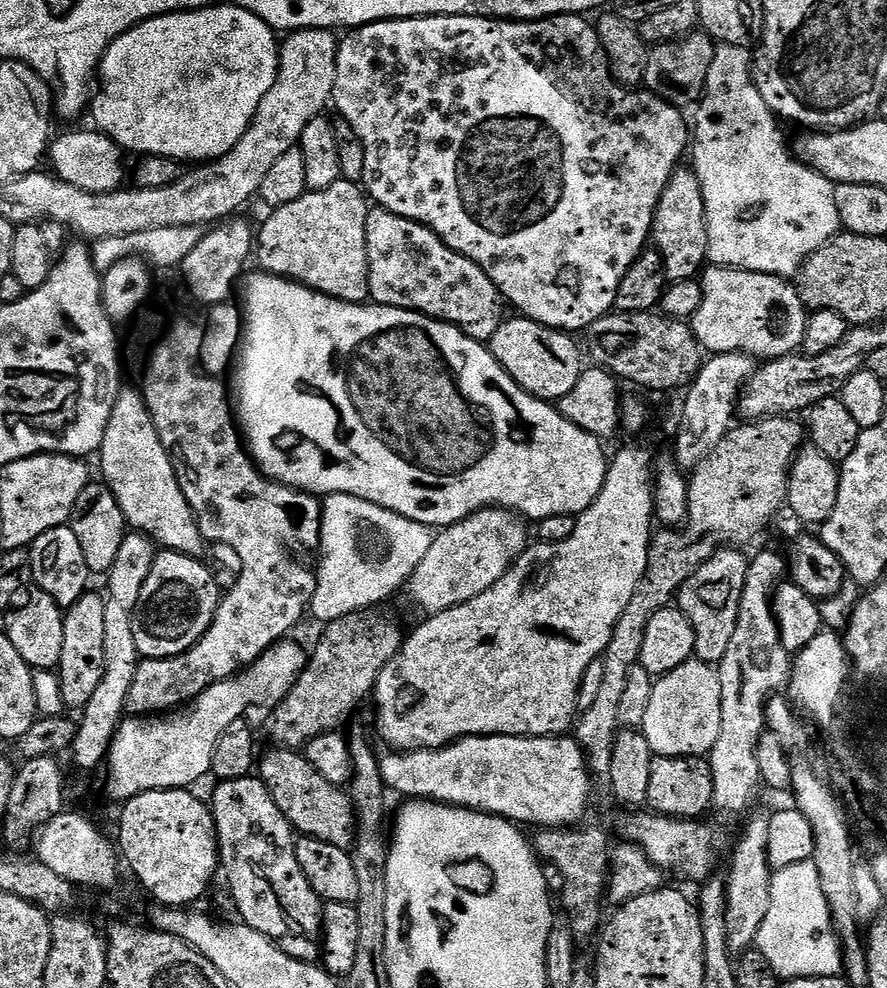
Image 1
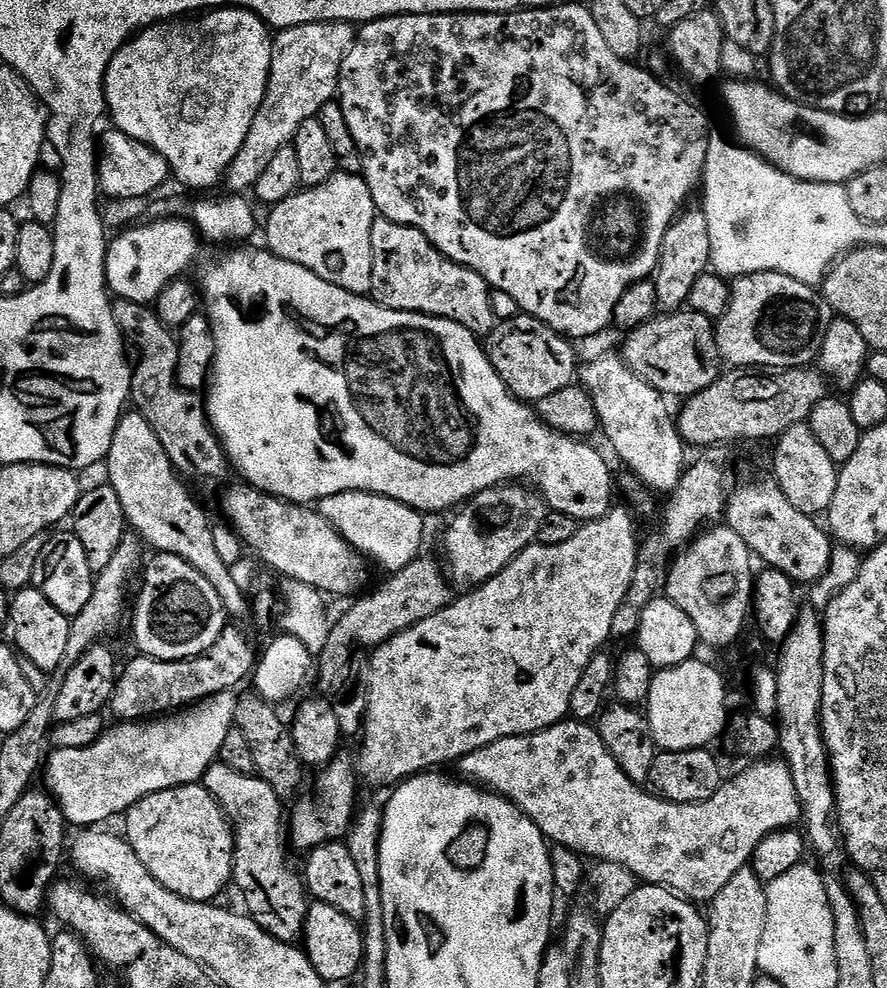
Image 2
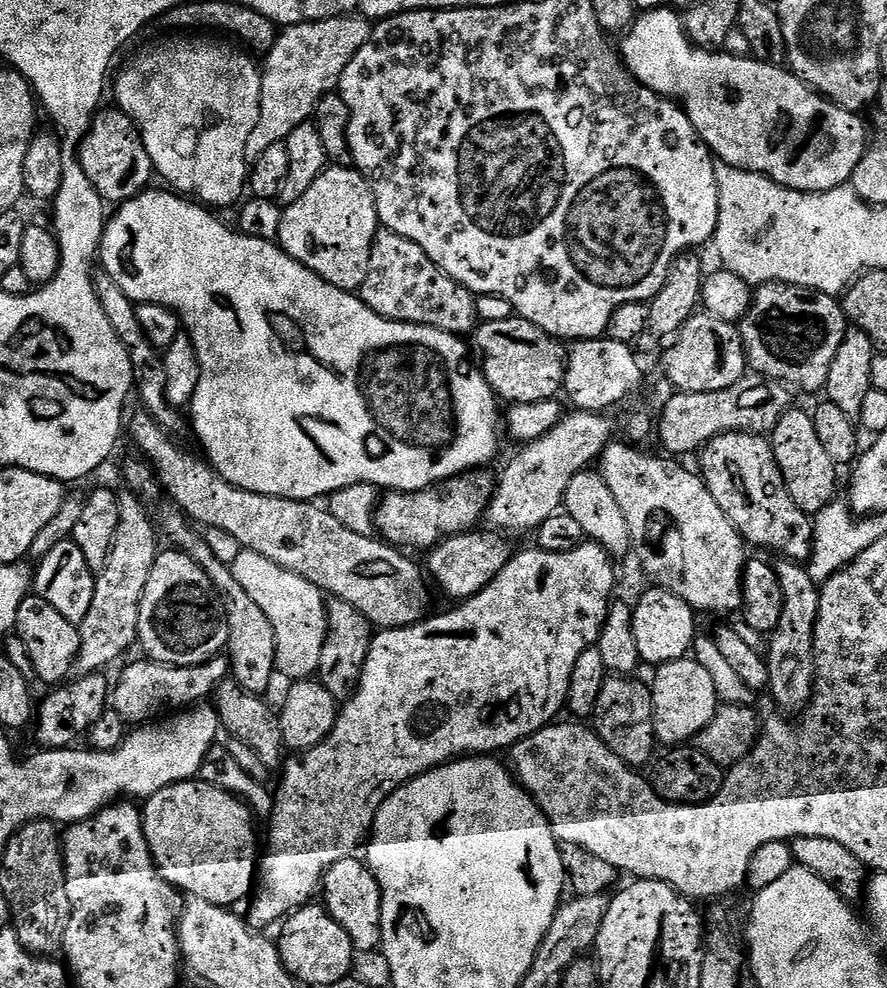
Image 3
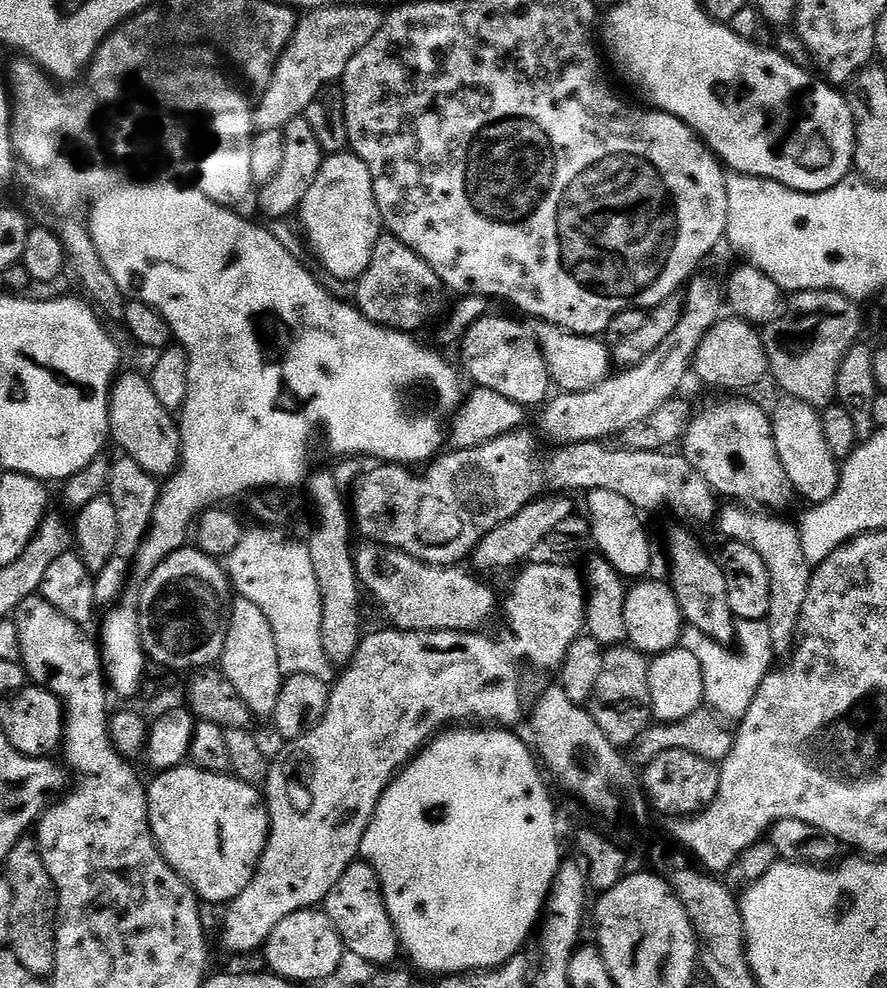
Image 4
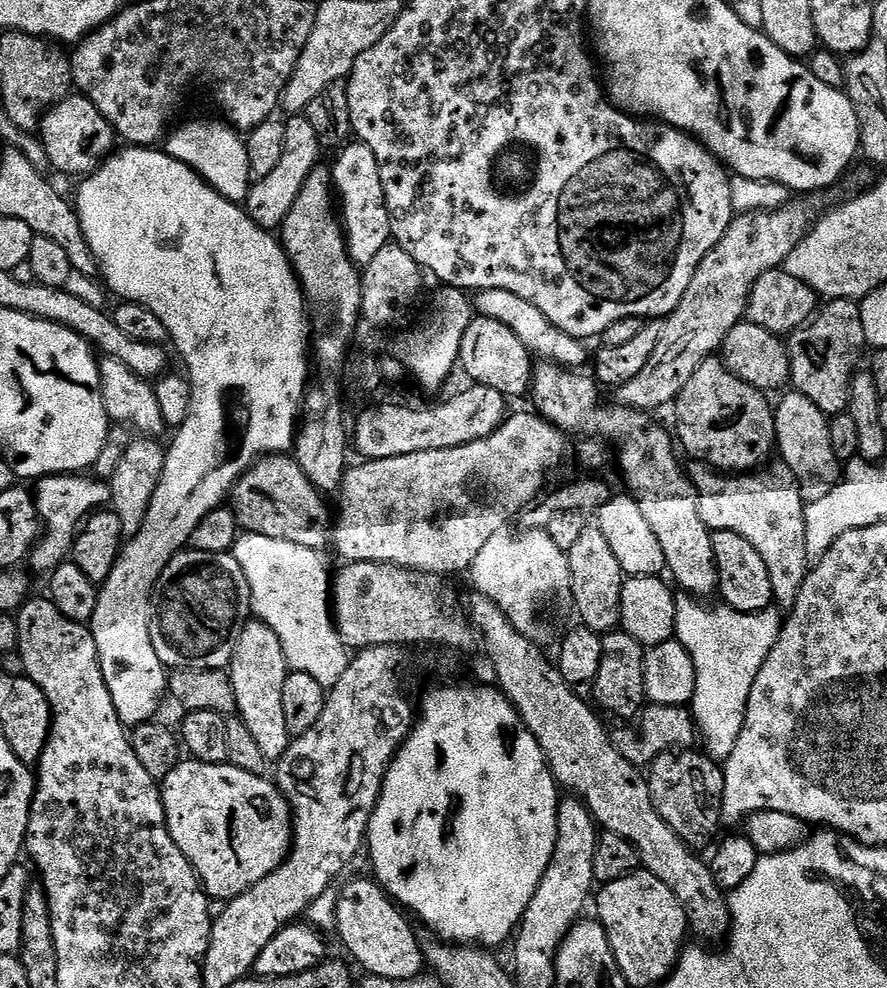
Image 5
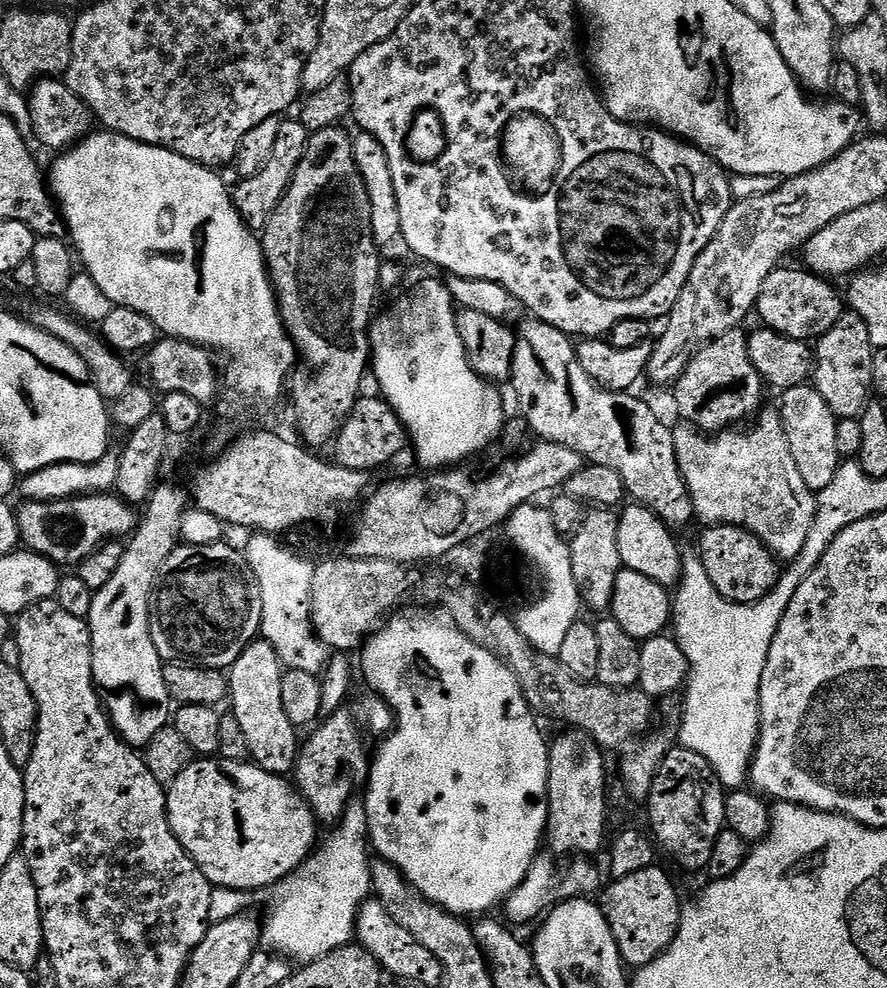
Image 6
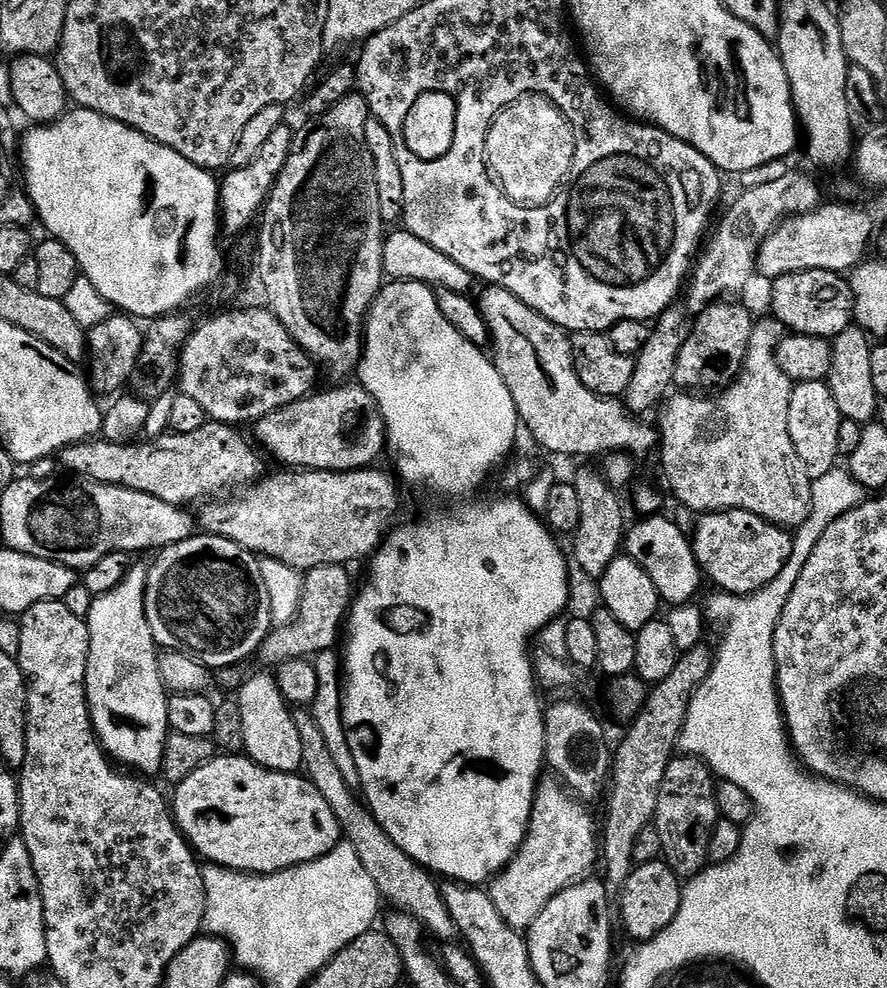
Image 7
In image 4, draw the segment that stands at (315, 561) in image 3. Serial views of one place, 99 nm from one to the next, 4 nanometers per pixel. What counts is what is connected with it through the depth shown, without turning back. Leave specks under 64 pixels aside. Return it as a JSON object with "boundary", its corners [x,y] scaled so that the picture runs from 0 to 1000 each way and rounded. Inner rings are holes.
{"boundary":[[[136,376],[126,391],[126,405],[122,408],[122,435],[125,448],[136,453],[139,461],[156,470],[165,480],[188,484],[203,473],[203,431],[200,422],[178,407],[174,391],[166,380]],[[418,549],[407,550],[407,555],[402,554],[399,559],[401,568],[401,583],[406,587],[406,594],[411,600],[419,602],[422,610],[428,614],[428,619],[439,628],[443,637],[452,640],[539,640],[549,637],[549,632],[554,630],[558,623],[561,623],[561,603],[559,607],[559,599],[550,591],[545,591],[540,582],[533,581],[531,578],[522,579],[519,573],[502,573],[498,571],[481,571],[471,565],[467,565],[457,559],[450,559],[443,555],[437,555],[433,551],[422,551]]]}

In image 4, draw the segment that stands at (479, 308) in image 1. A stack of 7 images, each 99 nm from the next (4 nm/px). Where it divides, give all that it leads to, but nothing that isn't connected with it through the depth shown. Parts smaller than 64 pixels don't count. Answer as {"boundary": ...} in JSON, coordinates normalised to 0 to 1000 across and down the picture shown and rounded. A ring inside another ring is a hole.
{"boundary":[[[430,238],[422,249],[417,269],[400,284],[400,311],[417,326],[432,332],[443,332],[445,336],[472,337],[477,328],[483,328],[501,312],[503,293],[494,277],[462,249],[453,246],[448,239]]]}

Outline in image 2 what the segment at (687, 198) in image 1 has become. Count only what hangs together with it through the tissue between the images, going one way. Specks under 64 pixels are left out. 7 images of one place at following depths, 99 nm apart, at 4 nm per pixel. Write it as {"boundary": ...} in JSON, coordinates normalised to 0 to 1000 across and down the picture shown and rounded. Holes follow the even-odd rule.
{"boundary":[[[776,209],[768,214],[762,223],[751,233],[751,239],[746,241],[746,253],[744,254],[744,264],[740,266],[740,274],[735,288],[737,294],[742,294],[741,313],[745,317],[766,316],[772,311],[778,302],[778,294],[782,294],[782,285],[791,281],[791,277],[799,274],[803,262],[800,261],[800,233],[796,229],[796,217],[793,210]]]}

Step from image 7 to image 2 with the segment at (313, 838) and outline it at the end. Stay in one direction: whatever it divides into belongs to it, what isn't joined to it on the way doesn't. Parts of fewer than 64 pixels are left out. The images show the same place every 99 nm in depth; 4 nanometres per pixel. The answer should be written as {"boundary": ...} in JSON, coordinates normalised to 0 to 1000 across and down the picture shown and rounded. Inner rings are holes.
{"boundary":[[[229,793],[206,794],[204,798],[169,804],[144,819],[140,832],[139,845],[151,864],[156,864],[156,872],[187,901],[211,911],[239,913],[259,895],[264,872],[262,836]]]}

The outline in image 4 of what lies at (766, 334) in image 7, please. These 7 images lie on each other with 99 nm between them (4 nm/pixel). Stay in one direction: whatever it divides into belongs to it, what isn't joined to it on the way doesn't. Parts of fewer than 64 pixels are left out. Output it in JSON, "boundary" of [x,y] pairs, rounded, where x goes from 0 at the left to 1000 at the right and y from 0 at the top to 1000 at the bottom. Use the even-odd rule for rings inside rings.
{"boundary":[[[821,508],[811,515],[809,531],[816,545],[846,553],[846,557],[851,557],[859,564],[859,569],[864,569],[864,577],[868,577],[868,617],[865,627],[868,650],[871,661],[884,666],[899,651],[904,613],[909,610],[909,597],[913,597],[918,575],[912,560],[904,557],[901,533],[879,522],[883,521],[844,516],[829,508]]]}

